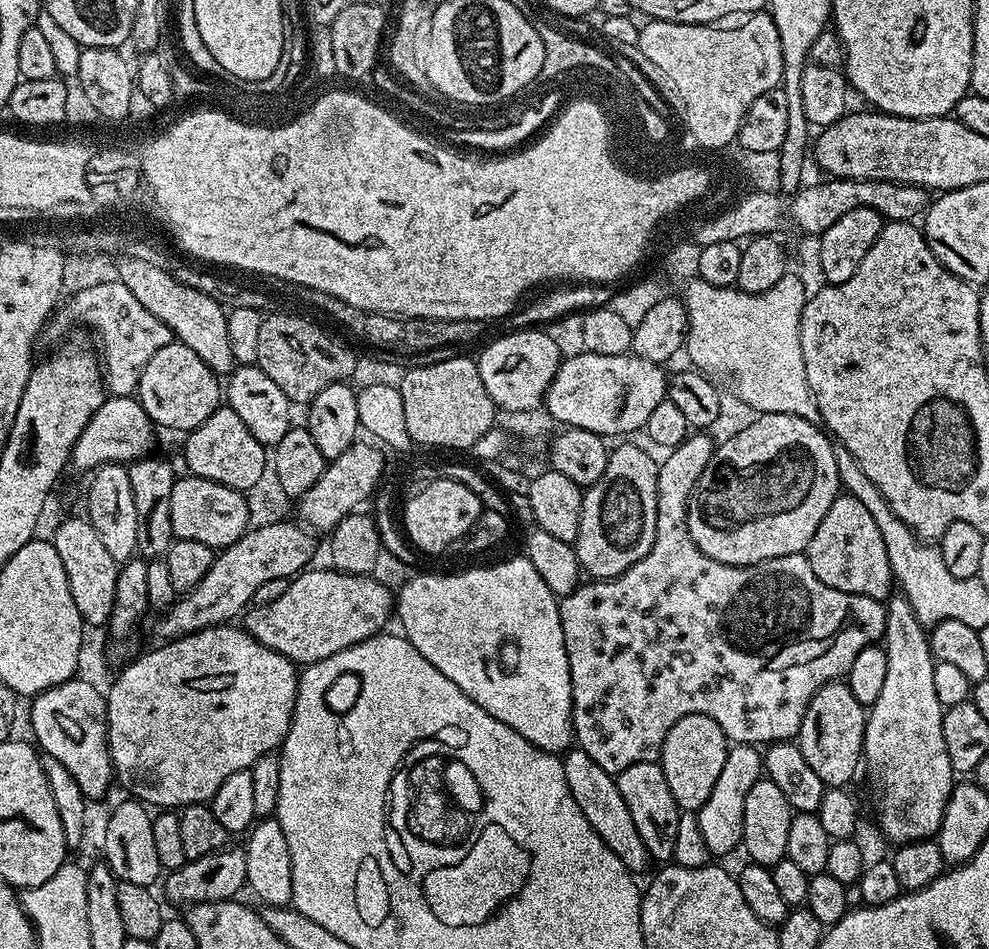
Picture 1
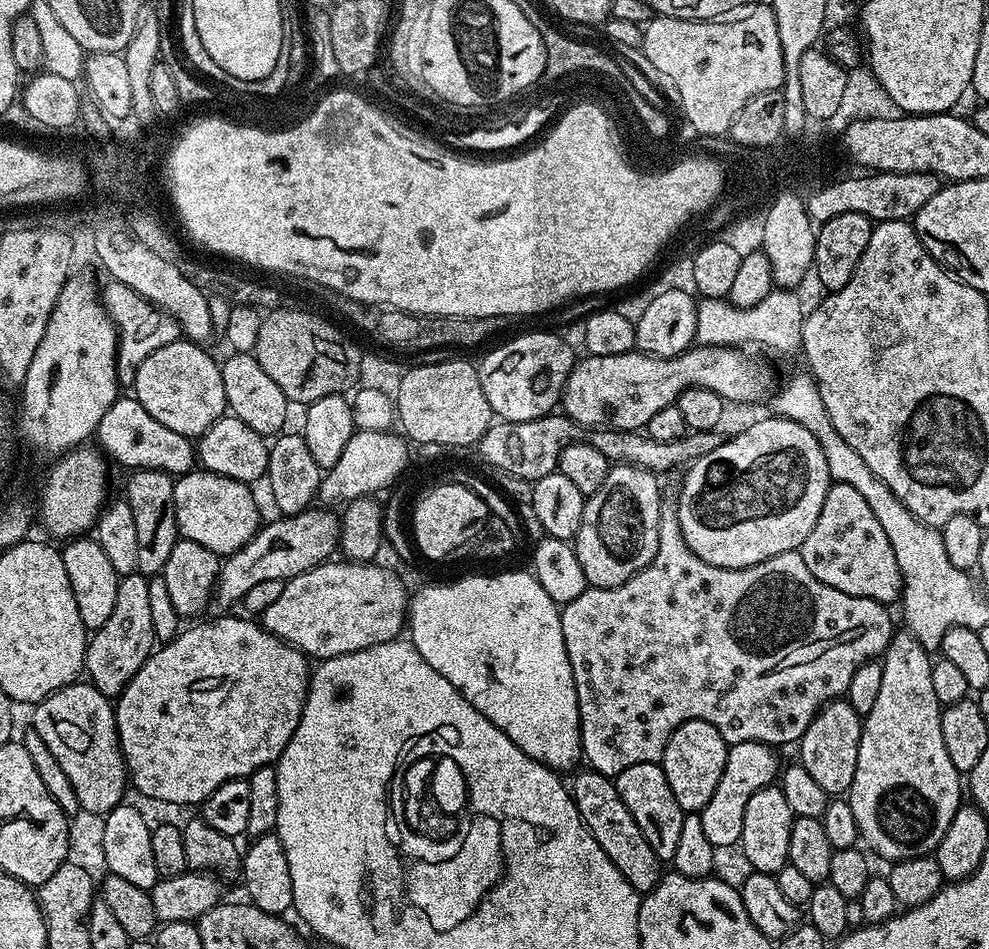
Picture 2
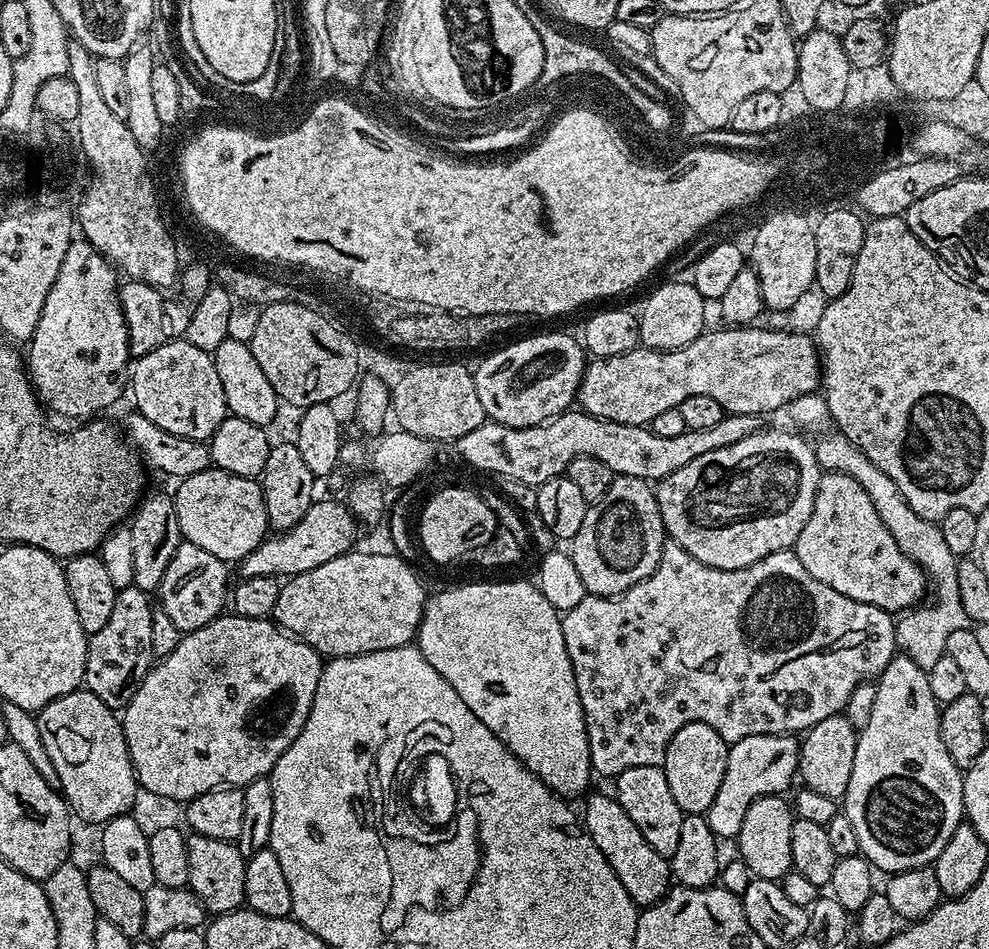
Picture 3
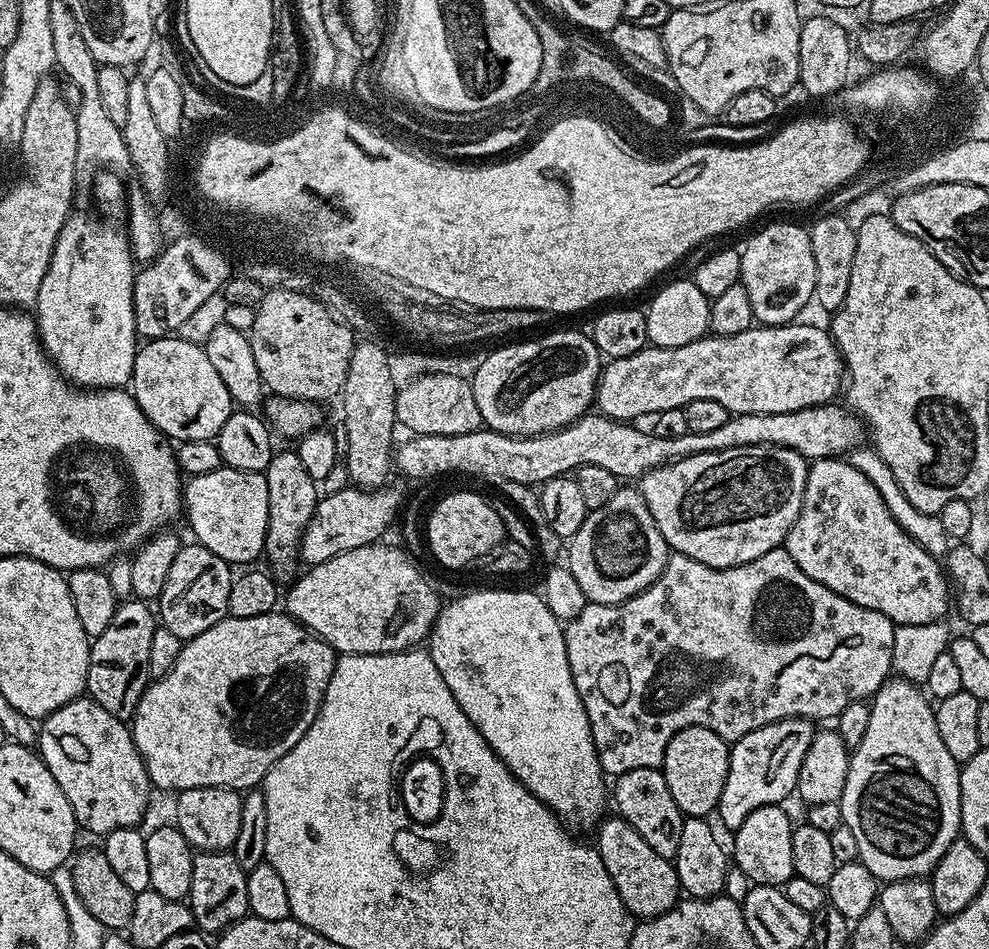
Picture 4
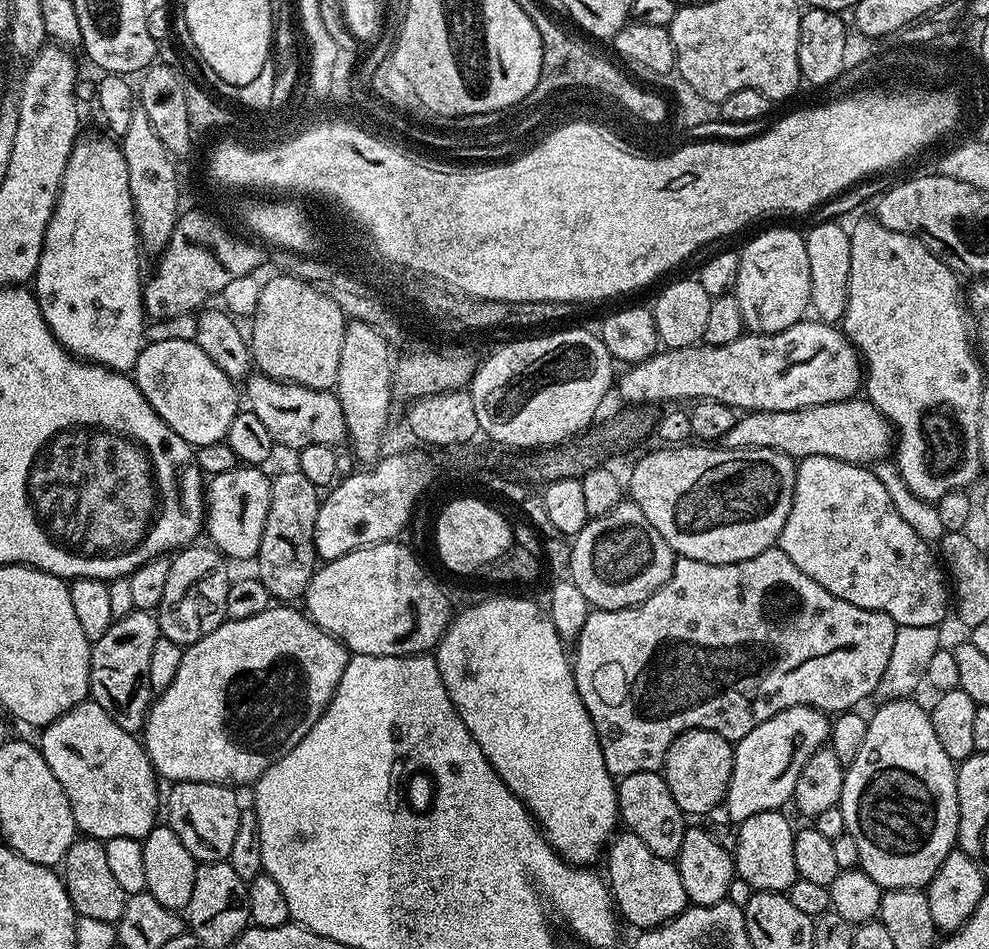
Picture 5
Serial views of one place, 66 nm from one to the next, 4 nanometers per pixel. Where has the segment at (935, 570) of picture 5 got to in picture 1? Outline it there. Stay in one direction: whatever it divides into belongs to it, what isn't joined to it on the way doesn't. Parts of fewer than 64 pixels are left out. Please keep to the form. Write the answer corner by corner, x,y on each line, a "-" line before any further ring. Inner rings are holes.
841,494
826,510
826,518
818,522
818,530
814,530
814,538
810,538
806,555
810,562
810,570
818,574
818,582
826,582
834,590
842,590
850,594
858,594
866,598
874,598
881,602
887,601
894,588
890,558
886,554
886,542
882,542
882,530
878,530
878,522
856,496

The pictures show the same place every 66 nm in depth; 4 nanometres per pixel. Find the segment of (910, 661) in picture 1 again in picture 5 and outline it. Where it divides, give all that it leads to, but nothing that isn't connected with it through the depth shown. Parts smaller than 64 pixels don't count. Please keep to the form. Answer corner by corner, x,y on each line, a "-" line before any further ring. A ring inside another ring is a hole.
915,699
885,700
879,705
873,716
867,717
868,729
858,754
854,755
851,763
847,765
844,781
842,782
842,794
838,807
842,810
844,830
847,835
854,838
860,855
860,868
882,890
893,888
911,888
913,890
927,889
928,884
934,878
938,866
942,866
944,859
951,854
958,844
958,822
960,821
960,803
958,802
958,786
956,785
957,765
948,757
946,750
942,750
942,744
938,742
938,736
934,734
932,717
929,709
920,704
915,704

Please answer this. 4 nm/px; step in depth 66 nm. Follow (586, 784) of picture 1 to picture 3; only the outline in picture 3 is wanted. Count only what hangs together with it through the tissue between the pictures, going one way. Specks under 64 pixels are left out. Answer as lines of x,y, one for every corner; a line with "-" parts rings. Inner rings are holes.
594,793
584,808
584,816
582,812
582,824
586,835
594,842
594,846
598,846
598,850
602,850
602,858
610,862
610,870
618,874
618,882
626,886
626,894
630,894
637,906
657,904
673,887
674,877
669,857
658,854
658,850
654,850
654,846
642,838
642,830
634,826
630,814
626,814
626,810
622,810
622,806
611,795

